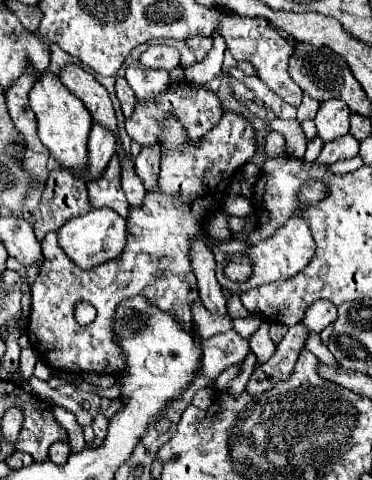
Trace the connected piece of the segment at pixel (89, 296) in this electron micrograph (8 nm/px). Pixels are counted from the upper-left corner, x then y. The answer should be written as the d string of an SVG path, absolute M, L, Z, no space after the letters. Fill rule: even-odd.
M226 112L216 128L210 130L210 134L202 136L198 142L190 142L186 136L184 126L174 118L174 114L168 114L162 122L162 134L160 134L160 148L162 148L162 162L158 172L158 190L148 192L142 206L132 206L128 214L128 240L118 254L118 258L96 266L94 270L80 270L58 246L56 234L50 232L42 240L42 252L44 252L44 266L34 280L34 294L32 294L32 310L28 316L28 338L32 348L36 350L38 358L44 360L50 368L56 368L60 372L72 372L72 374L84 374L84 372L96 372L96 374L122 374L126 370L126 358L122 356L122 348L118 346L118 338L114 334L114 314L122 300L130 296L144 296L160 310L166 310L170 314L176 314L178 322L182 322L184 330L192 330L192 302L198 298L196 290L196 278L190 270L190 238L204 238L204 222L206 216L218 212L224 202L224 194L218 190L228 190L232 176L240 166L244 166L258 148L256 142L256 130L250 120L242 118L240 114ZM78 300L88 300L96 310L98 316L92 324L80 326L74 320L74 304Z

